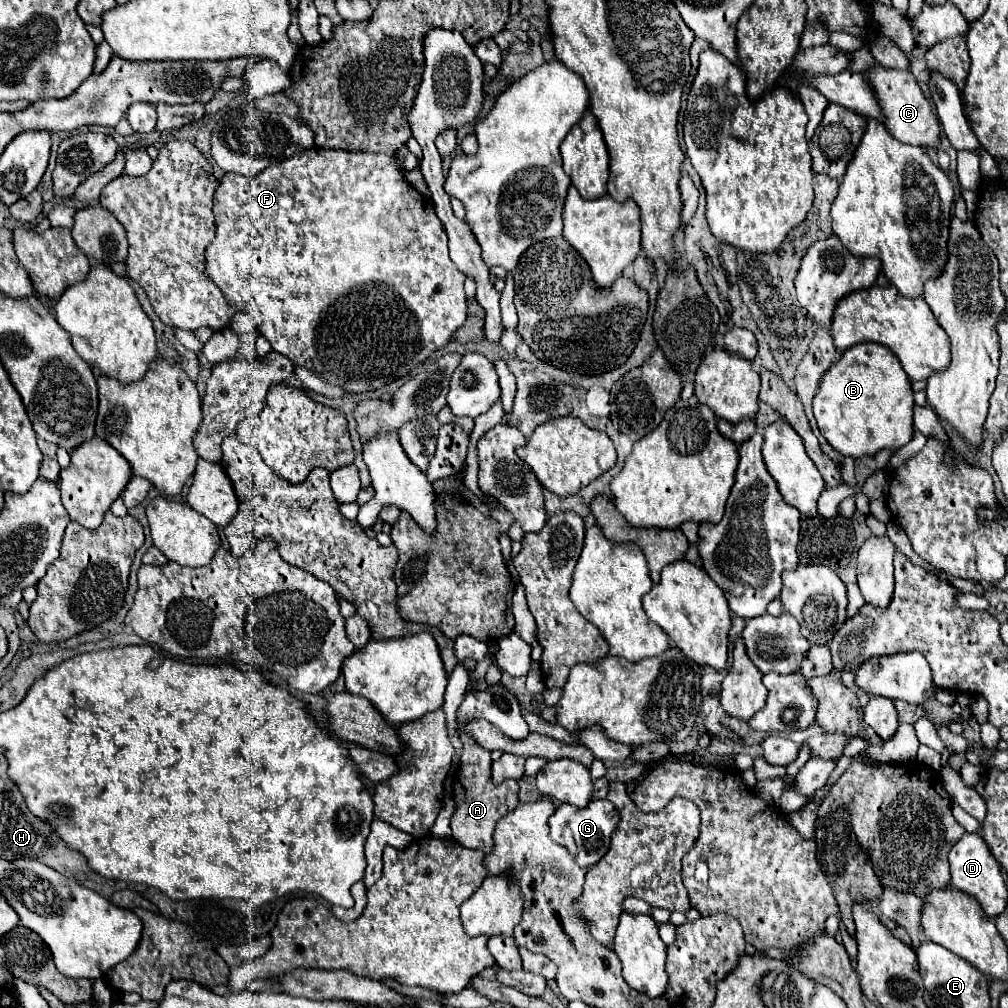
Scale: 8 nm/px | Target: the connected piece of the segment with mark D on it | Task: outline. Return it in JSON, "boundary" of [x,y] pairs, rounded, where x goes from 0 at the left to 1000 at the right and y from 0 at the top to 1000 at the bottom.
{"boundary":[[[957,825],[955,827],[955,831],[941,845],[941,857],[943,857],[943,877],[945,877],[945,881],[949,881],[951,885],[967,891],[973,897],[973,901],[979,909],[987,911],[997,903],[999,881],[997,881],[997,875],[995,875],[995,867],[993,867],[989,853],[981,845],[981,841],[979,841],[979,837],[977,837],[977,833],[973,831],[971,825],[967,825],[967,827]]]}

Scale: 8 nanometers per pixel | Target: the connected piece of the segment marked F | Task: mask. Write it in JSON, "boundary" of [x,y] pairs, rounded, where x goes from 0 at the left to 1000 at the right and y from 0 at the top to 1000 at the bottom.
{"boundary":[[[311,147],[295,151],[295,155],[289,155],[279,163],[271,163],[271,167],[263,167],[263,171],[259,171],[259,175],[255,177],[243,177],[239,173],[223,173],[213,188],[211,212],[215,232],[213,238],[203,248],[203,270],[207,272],[207,276],[223,292],[227,302],[231,302],[237,310],[243,310],[251,315],[253,323],[267,337],[273,349],[291,357],[293,363],[305,365],[324,381],[338,383],[342,389],[360,391],[376,387],[382,381],[388,381],[390,377],[404,373],[418,359],[422,359],[432,347],[439,345],[447,337],[449,329],[463,315],[463,302],[459,288],[459,280],[463,274],[445,256],[441,226],[432,212],[432,202],[426,194],[412,188],[400,177],[390,157],[384,153]]]}

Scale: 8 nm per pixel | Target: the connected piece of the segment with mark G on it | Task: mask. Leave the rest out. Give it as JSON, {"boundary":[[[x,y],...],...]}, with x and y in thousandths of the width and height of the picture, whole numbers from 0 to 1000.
{"boundary":[[[586,794],[580,802],[570,802],[566,798],[555,798],[553,804],[545,812],[547,833],[561,839],[564,847],[572,853],[576,861],[584,861],[592,857],[606,839],[606,829],[614,819],[614,806],[604,794]]]}

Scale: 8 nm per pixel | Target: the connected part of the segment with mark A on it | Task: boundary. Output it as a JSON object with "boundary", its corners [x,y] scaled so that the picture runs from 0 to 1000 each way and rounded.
{"boundary":[[[463,728],[458,729],[459,749],[457,751],[457,760],[455,766],[451,770],[449,776],[449,792],[451,792],[451,808],[447,812],[447,823],[449,823],[449,831],[467,843],[479,843],[485,845],[485,841],[489,841],[489,823],[493,819],[493,815],[509,806],[513,802],[513,786],[515,786],[515,778],[513,774],[501,774],[497,780],[489,780],[485,776],[485,768],[487,768],[487,748],[480,742],[477,742]]]}

